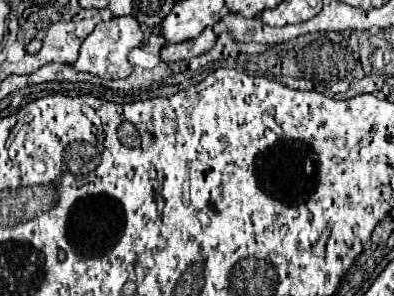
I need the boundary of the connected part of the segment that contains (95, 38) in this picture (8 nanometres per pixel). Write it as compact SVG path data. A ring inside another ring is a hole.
M123 16L123 18L111 18L109 22L101 22L95 26L95 30L83 40L79 58L75 60L73 68L77 72L89 72L99 78L107 80L117 80L117 78L127 78L131 74L131 64L129 64L129 52L139 46L143 40L143 32L139 28L139 22L133 16Z

